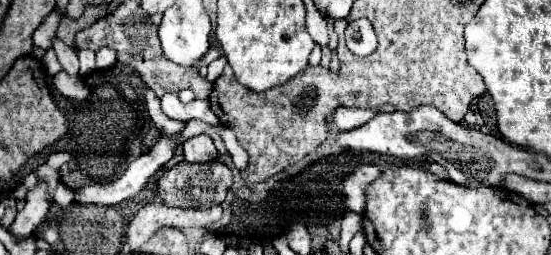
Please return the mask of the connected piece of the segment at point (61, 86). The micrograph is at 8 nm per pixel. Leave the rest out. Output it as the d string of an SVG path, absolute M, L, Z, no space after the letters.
M64 71L54 77L54 85L56 85L56 89L58 89L64 97L68 97L70 101L84 103L84 101L90 97L90 91L86 89L86 85L82 83L80 77L68 77Z

